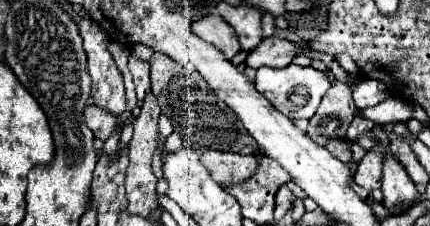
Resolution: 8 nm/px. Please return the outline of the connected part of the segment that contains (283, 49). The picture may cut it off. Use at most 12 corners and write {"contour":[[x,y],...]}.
{"contour":[[267,37],[249,51],[245,65],[279,69],[291,63],[295,47]]}

